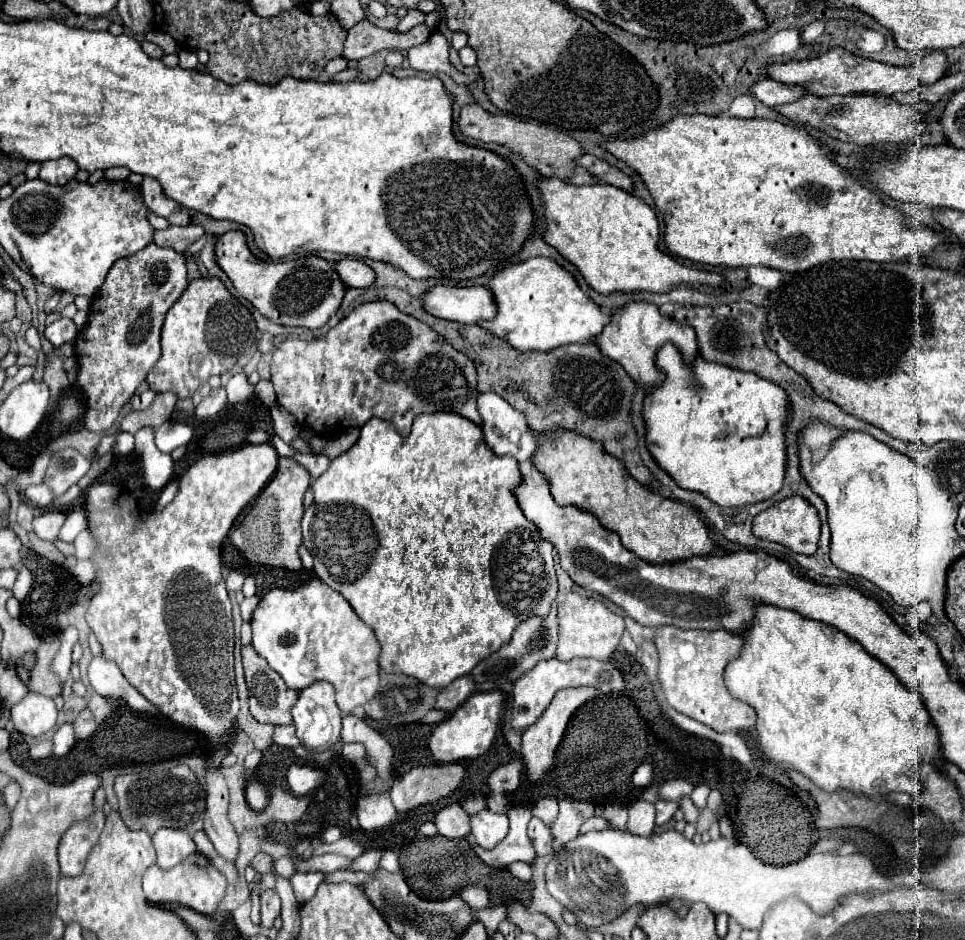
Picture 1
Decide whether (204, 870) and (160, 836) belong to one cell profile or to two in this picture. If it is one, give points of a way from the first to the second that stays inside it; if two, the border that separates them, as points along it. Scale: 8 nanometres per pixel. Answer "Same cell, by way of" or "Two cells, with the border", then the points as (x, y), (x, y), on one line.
Two cells, with the border (156, 864), (158, 864), (162, 869), (168, 870), (178, 865), (178, 863), (184, 861), (184, 859), (188, 855), (192, 855), (192, 853), (197, 852)

